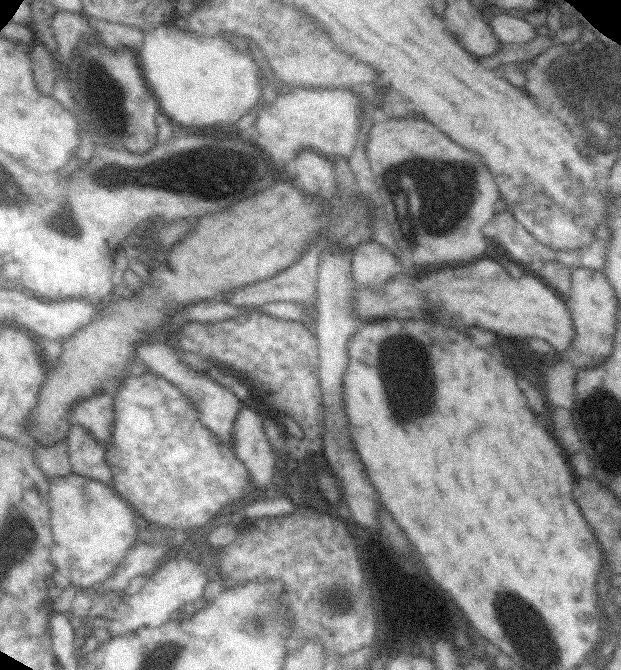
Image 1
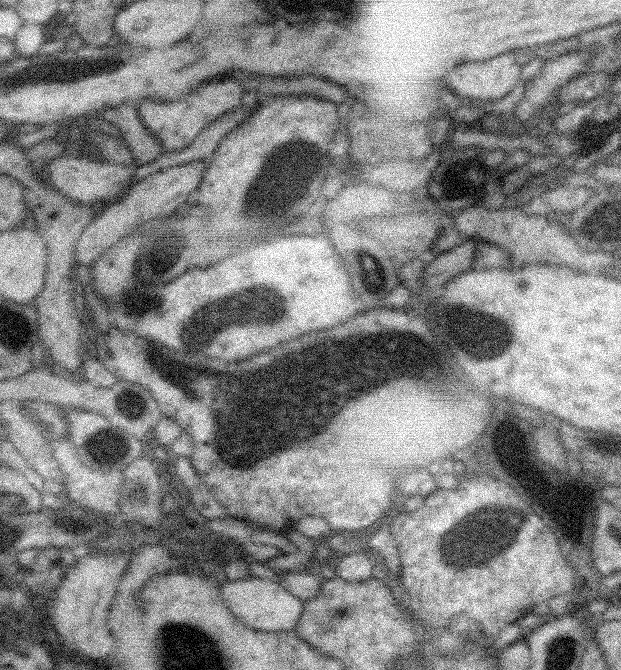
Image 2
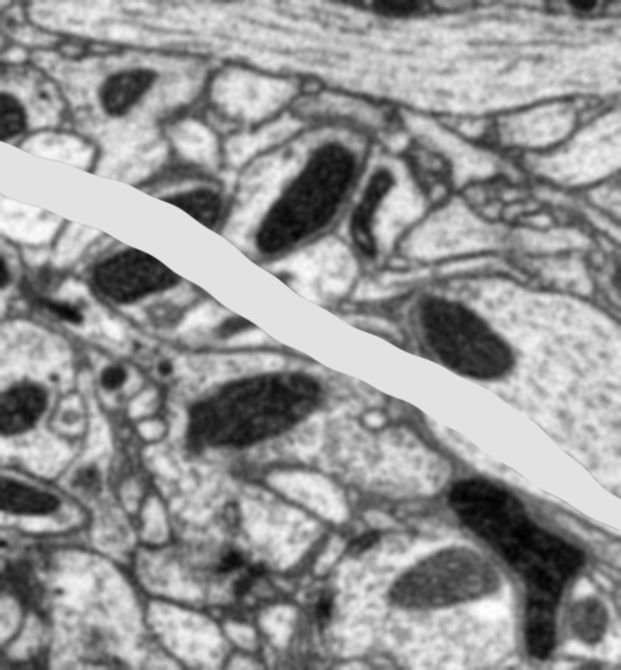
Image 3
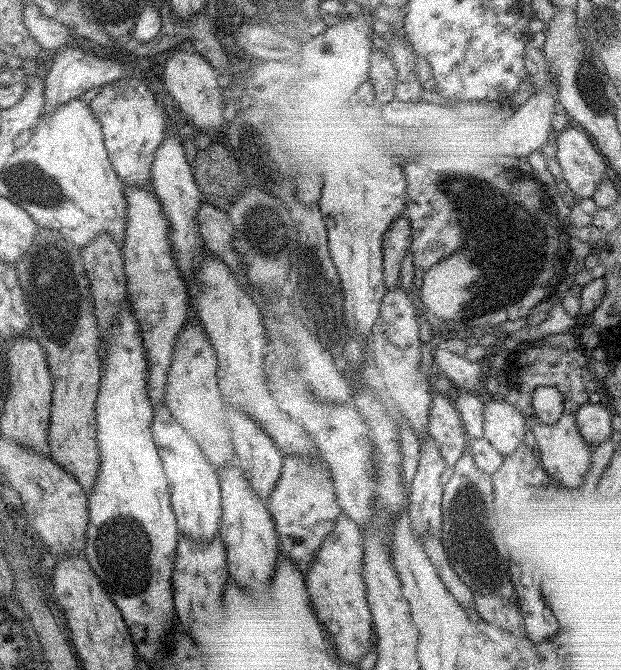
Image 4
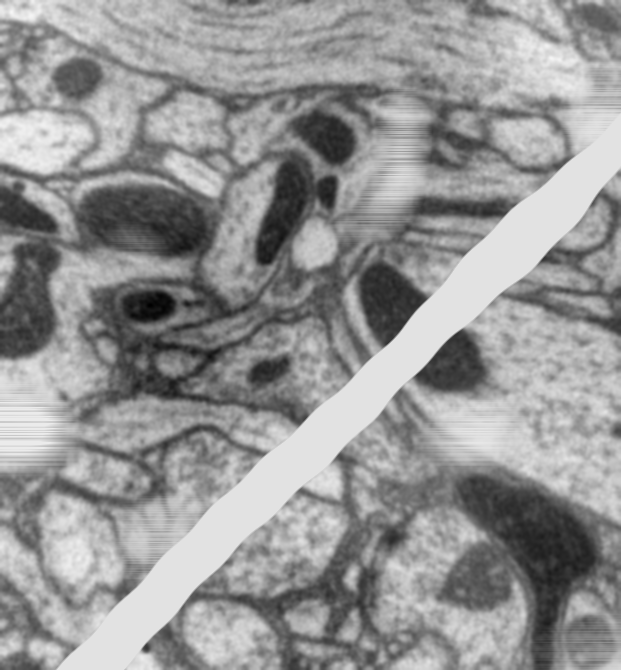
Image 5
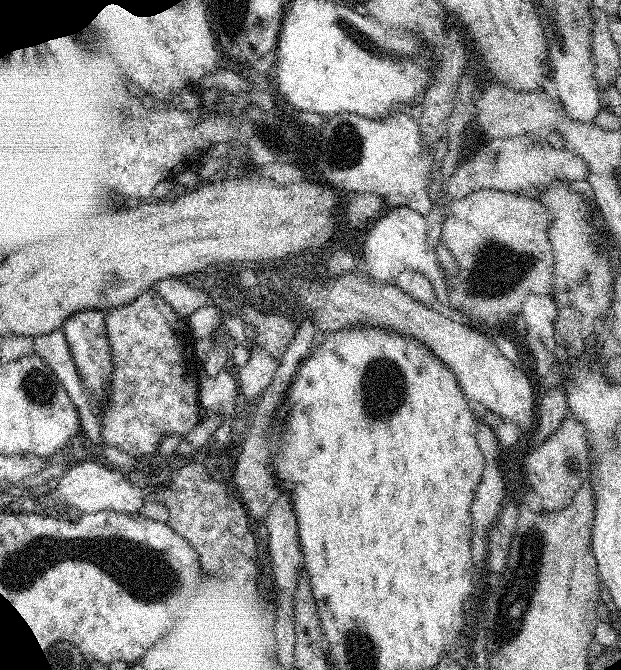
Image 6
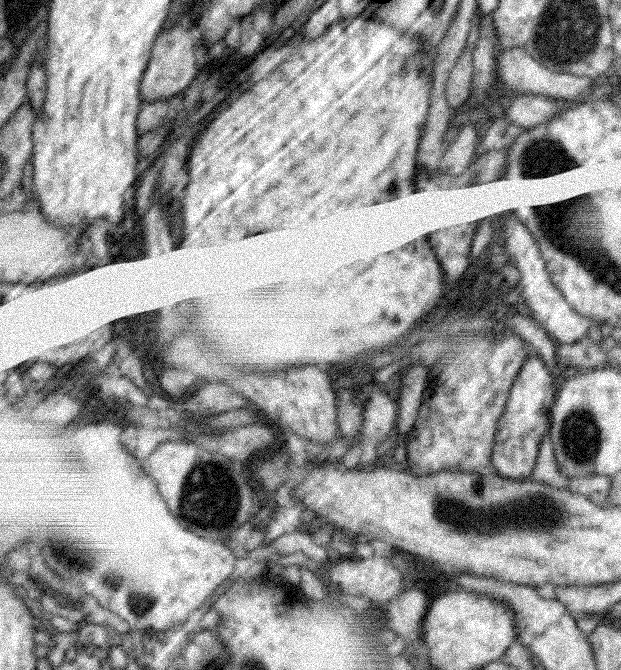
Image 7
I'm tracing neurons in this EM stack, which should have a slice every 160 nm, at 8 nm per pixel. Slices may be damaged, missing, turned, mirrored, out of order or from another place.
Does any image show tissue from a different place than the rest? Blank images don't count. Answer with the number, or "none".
4

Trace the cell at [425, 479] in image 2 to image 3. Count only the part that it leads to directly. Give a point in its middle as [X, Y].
[322, 494]

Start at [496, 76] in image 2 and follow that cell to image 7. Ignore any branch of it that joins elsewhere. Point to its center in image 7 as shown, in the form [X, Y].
[171, 68]

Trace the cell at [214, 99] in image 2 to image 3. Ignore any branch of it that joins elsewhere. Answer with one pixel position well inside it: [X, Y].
[244, 93]

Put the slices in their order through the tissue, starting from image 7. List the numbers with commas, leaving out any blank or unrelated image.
7, 6, 1, 5, 3, 2

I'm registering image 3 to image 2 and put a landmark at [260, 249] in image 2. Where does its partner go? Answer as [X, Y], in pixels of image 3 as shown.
[292, 245]

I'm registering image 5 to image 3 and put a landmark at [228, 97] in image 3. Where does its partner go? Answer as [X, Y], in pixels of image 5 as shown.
[175, 109]

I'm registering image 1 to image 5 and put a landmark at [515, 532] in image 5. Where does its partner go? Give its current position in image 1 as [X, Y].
[386, 589]

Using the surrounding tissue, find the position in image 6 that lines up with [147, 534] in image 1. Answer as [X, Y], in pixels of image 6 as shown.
[75, 440]

